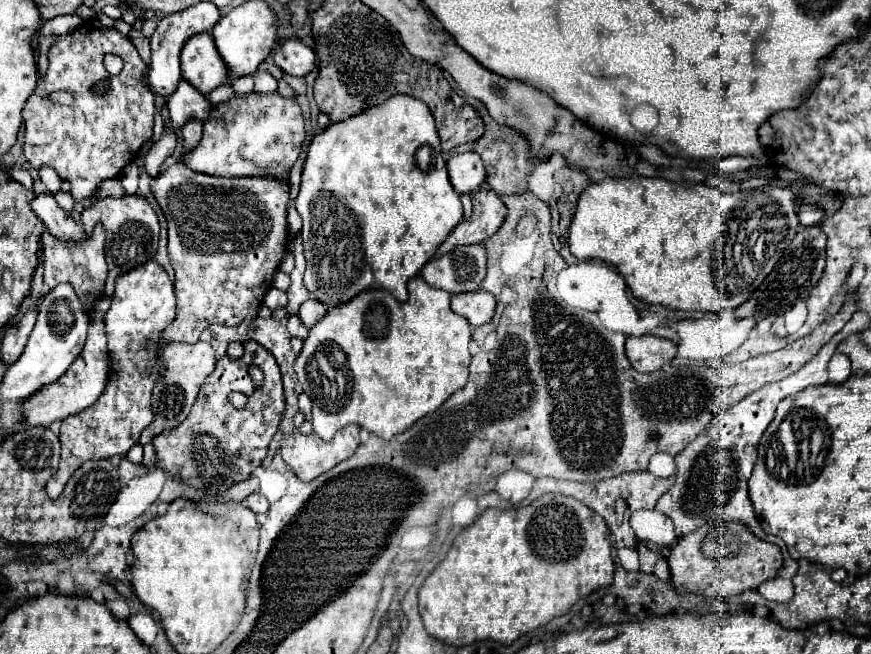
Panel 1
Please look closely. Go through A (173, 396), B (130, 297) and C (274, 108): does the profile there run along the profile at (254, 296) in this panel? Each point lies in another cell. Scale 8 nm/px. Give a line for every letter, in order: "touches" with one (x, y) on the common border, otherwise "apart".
A: touches (179, 342)
B: touches (174, 316)
C: touches (230, 177)

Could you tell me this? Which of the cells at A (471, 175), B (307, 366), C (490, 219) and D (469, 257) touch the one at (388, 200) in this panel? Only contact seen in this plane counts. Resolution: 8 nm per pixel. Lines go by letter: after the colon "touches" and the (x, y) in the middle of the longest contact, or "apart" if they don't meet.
A: touches (449, 179)
B: touches (381, 289)
C: touches (447, 237)
D: touches (425, 263)

